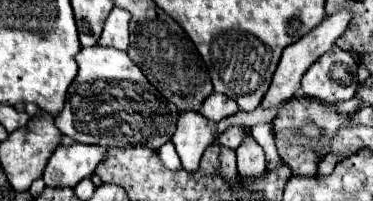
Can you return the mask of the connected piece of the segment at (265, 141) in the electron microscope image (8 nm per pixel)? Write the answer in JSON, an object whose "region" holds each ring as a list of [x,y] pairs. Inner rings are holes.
{"region":[[[258,124],[258,126],[252,128],[252,136],[264,148],[266,162],[276,166],[280,162],[280,156],[278,156],[276,146],[274,146],[274,130],[272,130],[272,126],[270,124]]]}

